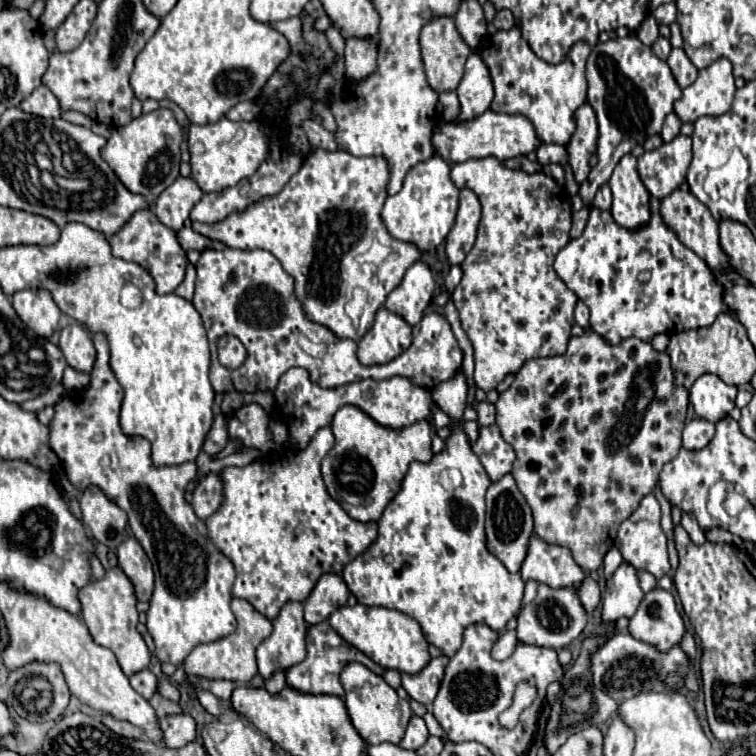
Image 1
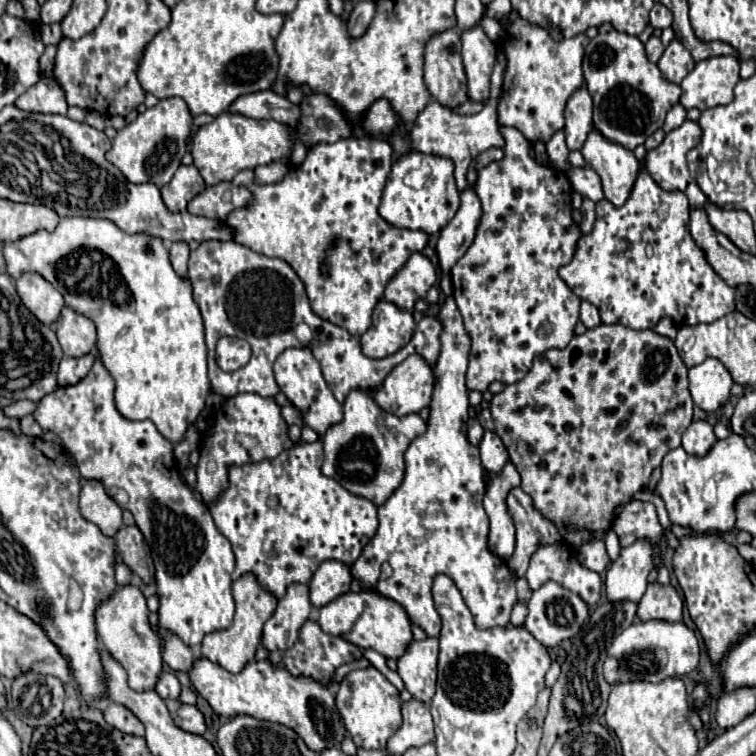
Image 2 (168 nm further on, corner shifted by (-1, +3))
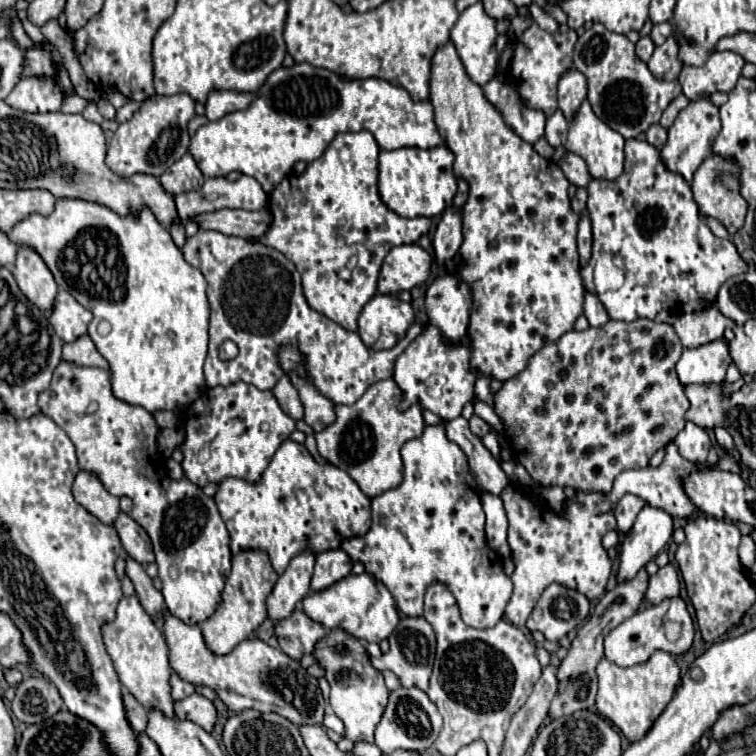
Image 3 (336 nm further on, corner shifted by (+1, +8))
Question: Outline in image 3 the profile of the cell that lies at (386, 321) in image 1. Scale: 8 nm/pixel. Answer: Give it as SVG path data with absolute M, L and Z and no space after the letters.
M377 294L365 304L359 316L359 336L371 350L393 348L399 340L403 340L411 322L411 304L395 296Z

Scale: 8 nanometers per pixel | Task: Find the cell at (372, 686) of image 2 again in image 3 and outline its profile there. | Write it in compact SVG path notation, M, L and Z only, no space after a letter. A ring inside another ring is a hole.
M331 630L327 638L323 638L317 648L315 648L315 658L317 662L327 670L327 680L331 684L331 694L329 694L329 704L333 712L343 720L345 724L345 736L355 742L375 742L375 728L379 720L383 718L383 712L387 708L387 698L389 690L383 682L383 674L375 670L369 664L369 656L365 648L349 634L343 630ZM337 644L345 644L347 650L345 654L337 652Z

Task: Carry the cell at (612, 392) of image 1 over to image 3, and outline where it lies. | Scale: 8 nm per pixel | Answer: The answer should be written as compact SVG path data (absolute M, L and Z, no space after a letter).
M609 320L603 326L589 326L587 330L571 330L567 334L561 336L561 340L557 344L545 344L539 352L535 352L535 356L531 356L529 366L515 378L503 382L501 390L495 392L493 396L493 408L495 414L501 418L503 422L503 430L505 430L505 438L509 442L509 450L513 460L517 460L519 464L525 466L525 470L529 472L529 476L549 488L549 486L559 486L559 488L573 488L577 492L601 492L601 494L609 494L613 490L613 482L615 478L623 472L623 470L631 470L631 468L645 468L651 460L651 456L665 448L683 428L685 428L685 412L689 410L689 400L685 396L683 384L677 378L675 372L675 364L679 362L683 352L683 346L679 344L679 338L673 330L673 326L669 324L657 324L653 320L635 320L635 322L623 322L623 320Z

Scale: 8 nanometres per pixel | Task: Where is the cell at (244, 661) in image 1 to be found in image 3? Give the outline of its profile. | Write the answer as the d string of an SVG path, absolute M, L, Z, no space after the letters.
M247 550L247 552L239 552L237 556L233 556L233 570L225 582L223 602L219 604L215 614L201 624L205 644L213 654L217 656L231 654L237 644L247 640L255 632L255 628L261 626L261 622L267 618L265 600L271 594L275 582L277 582L277 574L273 572L271 562L265 552Z

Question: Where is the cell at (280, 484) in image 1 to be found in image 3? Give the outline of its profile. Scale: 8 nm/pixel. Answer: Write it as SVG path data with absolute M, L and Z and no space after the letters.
M285 440L275 452L271 464L261 474L259 482L249 482L243 478L225 478L219 482L215 492L215 504L221 512L223 522L231 534L231 554L237 556L241 550L261 550L269 554L273 570L281 576L299 552L327 552L341 548L343 540L357 538L369 532L371 528L371 500L361 492L357 482L343 470L331 464L319 464L305 444L295 440Z

